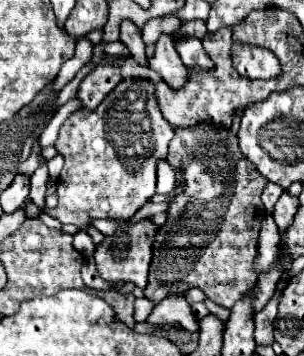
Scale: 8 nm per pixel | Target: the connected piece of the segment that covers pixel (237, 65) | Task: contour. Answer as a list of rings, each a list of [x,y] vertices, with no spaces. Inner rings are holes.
[[[234,43],[232,45],[232,61],[234,69],[248,79],[274,79],[282,73],[280,59],[262,45],[246,45]]]

